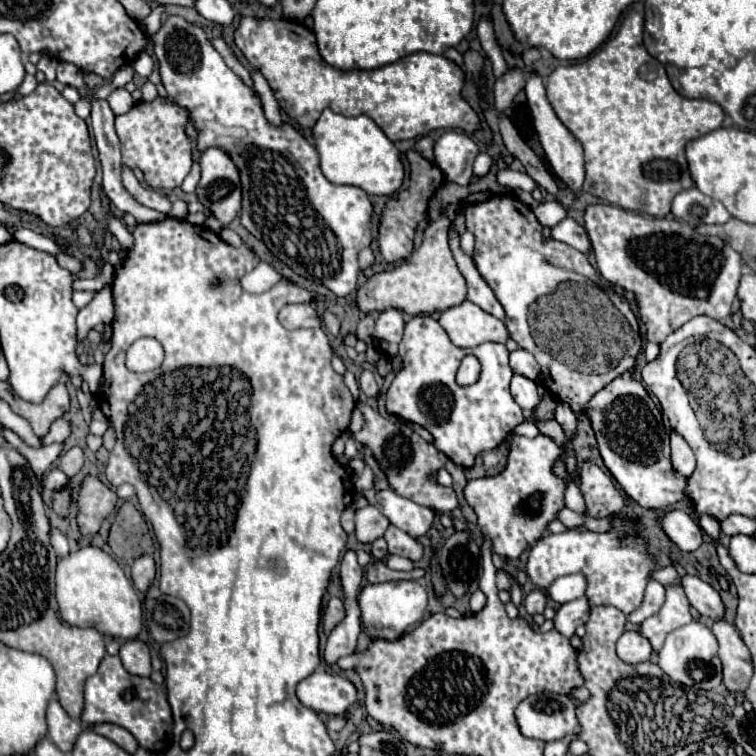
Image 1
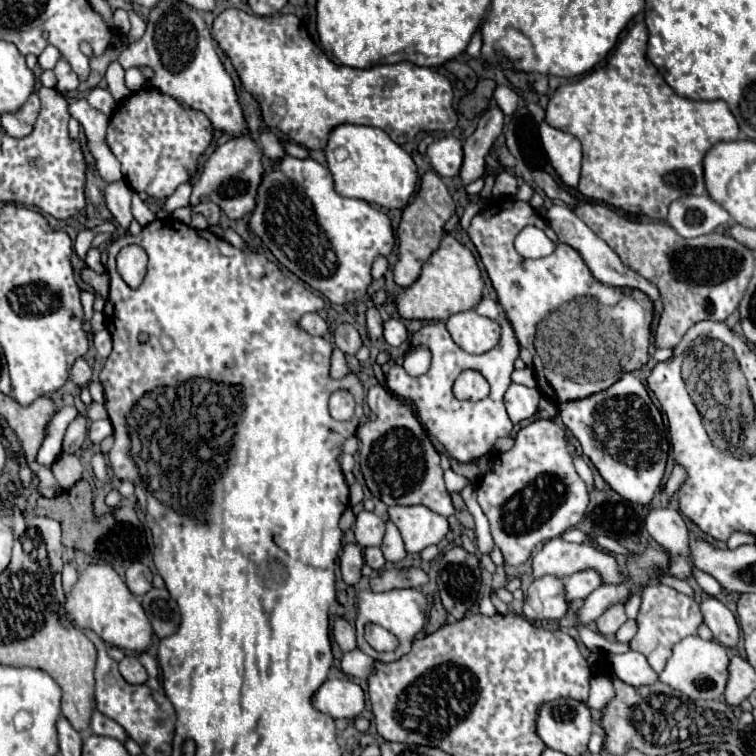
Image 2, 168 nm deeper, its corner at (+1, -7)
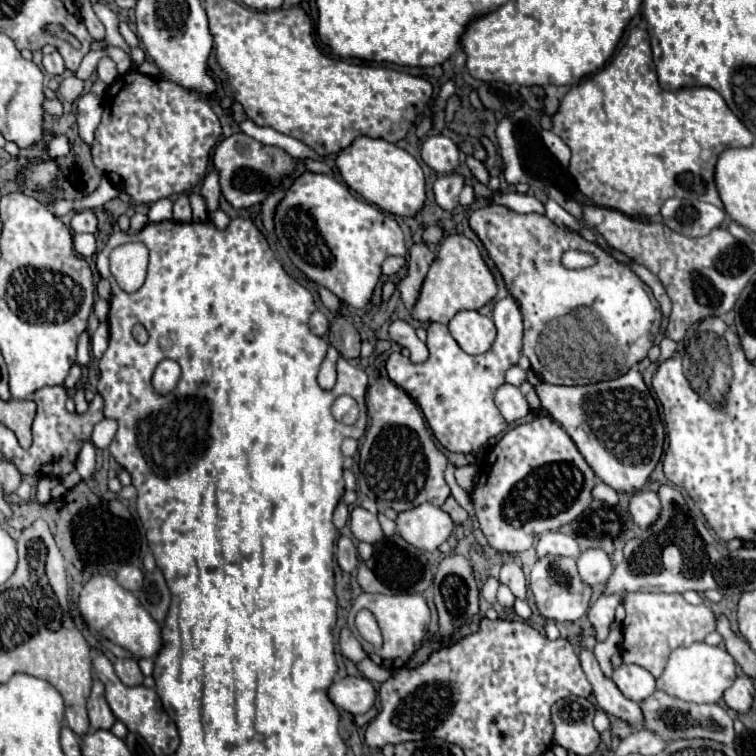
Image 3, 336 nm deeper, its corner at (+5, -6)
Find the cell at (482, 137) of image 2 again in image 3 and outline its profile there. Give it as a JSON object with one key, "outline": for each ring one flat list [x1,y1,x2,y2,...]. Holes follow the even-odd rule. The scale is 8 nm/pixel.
{"outline":[[448,174,434,182,436,202,442,210,452,212,458,206,458,194,464,188,464,178,460,174]]}

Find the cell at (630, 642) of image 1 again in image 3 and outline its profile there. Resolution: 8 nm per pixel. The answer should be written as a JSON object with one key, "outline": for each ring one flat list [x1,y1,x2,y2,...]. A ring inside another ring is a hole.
{"outline":[[622,664,620,668,616,668,612,680,618,686,618,690,634,702,642,702,656,690,654,676,648,670,634,664]]}

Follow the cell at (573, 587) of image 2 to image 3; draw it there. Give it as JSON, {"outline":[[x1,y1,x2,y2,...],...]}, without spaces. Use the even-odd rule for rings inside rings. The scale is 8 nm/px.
{"outline":[[588,548,580,554,578,558,578,570,580,576,586,584,600,584,606,582,612,574,612,562,610,562,610,554,604,552,602,548]]}

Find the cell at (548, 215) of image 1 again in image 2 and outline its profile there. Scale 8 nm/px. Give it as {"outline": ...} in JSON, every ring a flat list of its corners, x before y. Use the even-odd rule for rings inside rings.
{"outline":[[580,203,574,213,602,239,606,245,622,259,626,267,648,279,652,285,660,291,662,301,662,313,658,319,658,325,654,329,654,345,656,347,676,347,682,339,682,335,698,321,710,319,710,321,726,321,728,315,732,315,738,309,738,303,746,291,746,285,754,271,754,253,750,249,744,249,738,241,732,237,724,237,722,233,712,235,700,235,694,239,682,239,672,227,662,223,642,223,642,221,630,221,622,217,620,213,612,211,606,205,600,203]]}

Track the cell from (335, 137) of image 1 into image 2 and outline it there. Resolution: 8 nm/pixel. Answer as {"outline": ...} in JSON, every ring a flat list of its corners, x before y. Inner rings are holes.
{"outline":[[342,123,330,131,324,149,328,169,334,177,334,189,342,197,354,197,376,203,386,209,404,209,416,189,418,173,412,157,396,145,382,129]]}

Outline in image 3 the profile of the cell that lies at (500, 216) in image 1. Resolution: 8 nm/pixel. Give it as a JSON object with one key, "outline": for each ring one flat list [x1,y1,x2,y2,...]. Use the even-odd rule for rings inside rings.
{"outline":[[494,204,488,208,476,210,470,216,470,226,474,228,478,238,486,246,490,258,494,260,494,264,502,272,506,288,520,304,520,310,524,316,522,354,528,356,532,370,536,374,540,374,540,378,544,382,550,382,550,384,592,384,598,380,612,380,616,376,626,374,634,364,638,364,640,360,647,357,653,340,658,334,663,316,648,296,644,282,626,264,614,260,598,244,584,240,578,232,560,228,552,220,548,220,546,216,540,216,540,214,516,214,514,210,510,210,506,206],[566,250,592,252,598,258,598,262,592,268,566,270,560,264,560,258],[592,366,596,368,598,380,586,378,590,374]]}

